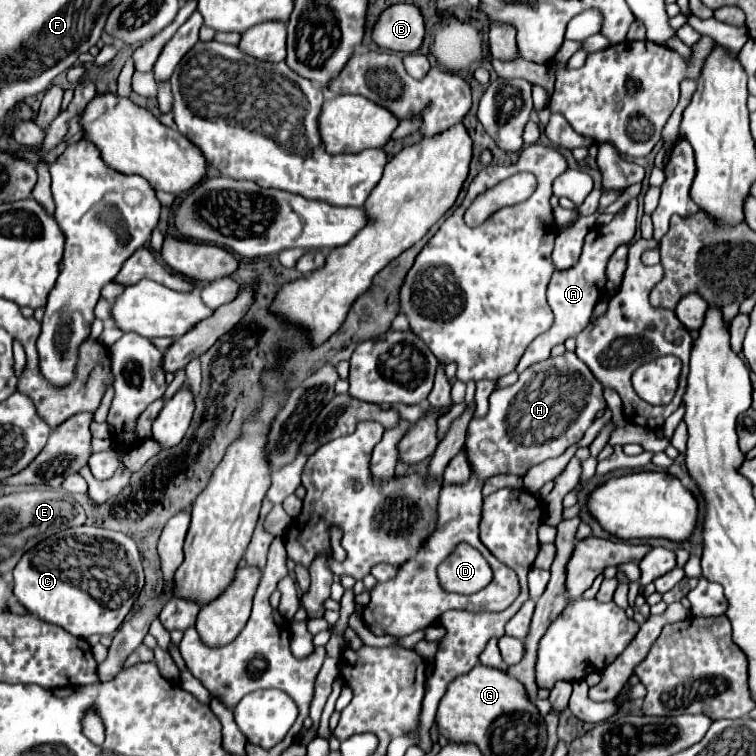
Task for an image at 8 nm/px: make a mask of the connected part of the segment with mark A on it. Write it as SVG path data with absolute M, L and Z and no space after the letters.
M633 199L633 201L629 201L625 205L625 209L621 213L615 215L615 219L609 225L595 225L595 228L589 231L585 237L581 257L579 257L577 265L553 273L551 283L549 283L549 289L547 289L547 303L549 303L549 307L555 313L555 323L553 323L553 327L547 333L539 335L527 347L523 359L517 365L517 373L521 373L523 369L527 369L533 363L545 361L551 355L551 349L555 345L565 343L569 337L575 339L581 333L581 329L587 327L589 317L591 317L591 311L593 311L595 303L599 301L601 293L605 291L605 283L607 283L607 275L605 275L607 261L615 253L615 249L619 245L631 243L631 239L635 235L635 229L637 229L635 219L637 219L637 201Z

